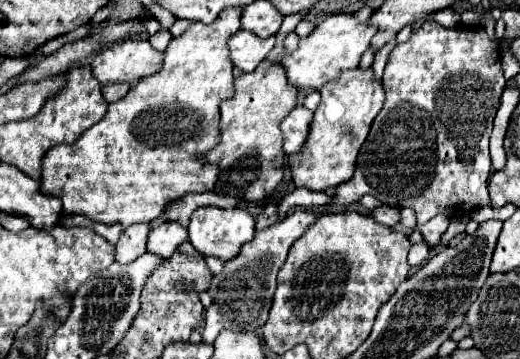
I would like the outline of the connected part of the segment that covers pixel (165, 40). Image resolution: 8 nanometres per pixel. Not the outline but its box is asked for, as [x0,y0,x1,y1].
[149,29,173,51]

